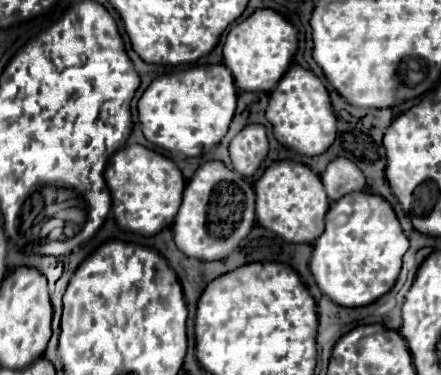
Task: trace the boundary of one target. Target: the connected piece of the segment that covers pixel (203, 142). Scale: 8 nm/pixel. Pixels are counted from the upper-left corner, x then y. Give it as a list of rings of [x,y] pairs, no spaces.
[[[224,64],[210,68],[192,66],[188,70],[162,74],[150,82],[138,100],[138,118],[148,142],[170,152],[198,156],[216,146],[228,132],[236,110],[236,86]]]

